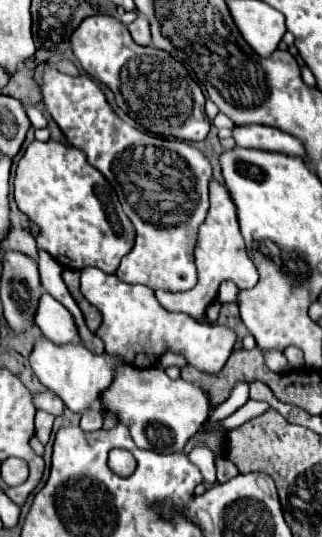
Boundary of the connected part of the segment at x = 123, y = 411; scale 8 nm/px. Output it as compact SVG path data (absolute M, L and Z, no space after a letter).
M116 367L112 385L100 395L100 405L104 415L116 415L118 421L130 429L130 435L140 449L152 449L154 453L162 455L182 451L184 443L204 425L210 415L208 397L200 387L184 379L174 381L158 367Z

